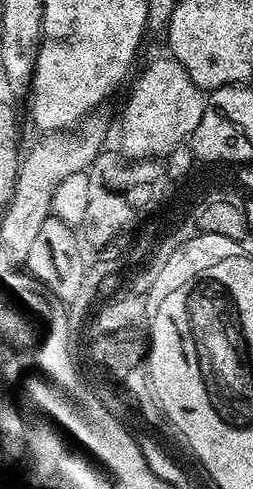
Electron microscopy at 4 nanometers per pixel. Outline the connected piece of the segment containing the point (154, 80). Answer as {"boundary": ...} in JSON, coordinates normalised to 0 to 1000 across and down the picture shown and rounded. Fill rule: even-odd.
{"boundary":[[[676,115],[617,119],[553,151],[522,194],[506,200],[506,219],[490,225],[490,243],[474,258],[470,305],[494,323],[644,325],[688,303],[731,297],[755,284],[783,245],[798,245],[810,186],[767,172],[751,147],[704,131]]]}

